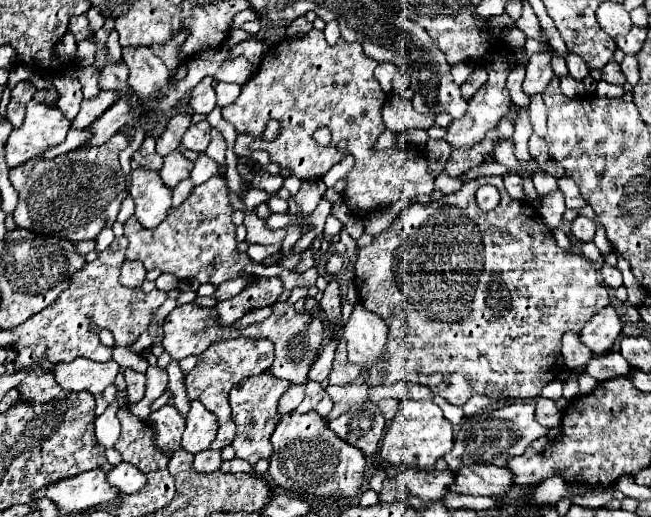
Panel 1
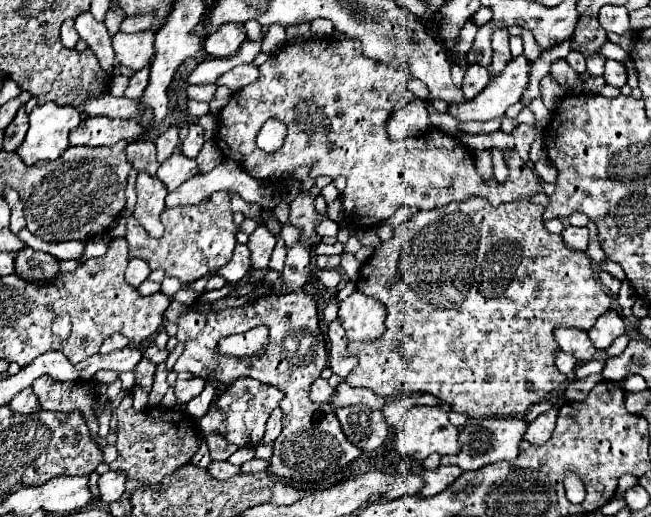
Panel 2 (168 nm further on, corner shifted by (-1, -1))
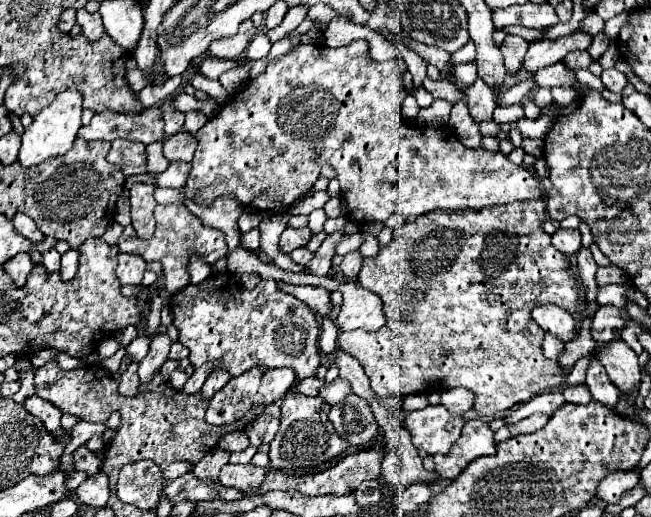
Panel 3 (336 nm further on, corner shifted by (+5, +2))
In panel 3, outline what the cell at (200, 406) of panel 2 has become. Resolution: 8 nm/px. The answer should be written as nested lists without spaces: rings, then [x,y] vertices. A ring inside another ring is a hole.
[[[220,369],[220,371],[214,371],[208,379],[206,379],[206,383],[204,383],[204,387],[202,387],[202,393],[204,393],[204,399],[210,399],[216,391],[220,391],[228,381],[232,379],[232,375],[226,371],[226,369]]]

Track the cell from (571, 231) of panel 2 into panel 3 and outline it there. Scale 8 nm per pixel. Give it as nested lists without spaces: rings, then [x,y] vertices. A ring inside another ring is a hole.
[[[558,229],[554,235],[552,235],[552,245],[566,253],[566,255],[574,255],[582,245],[580,245],[580,231],[578,229]]]

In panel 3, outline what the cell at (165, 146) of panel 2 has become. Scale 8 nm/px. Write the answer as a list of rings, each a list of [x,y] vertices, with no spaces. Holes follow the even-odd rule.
[[[162,143],[148,145],[146,153],[148,153],[148,165],[146,165],[148,173],[162,173],[168,169],[170,161],[164,159],[164,155],[162,155]]]

